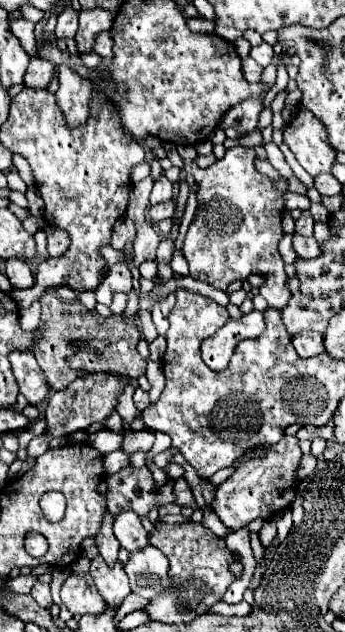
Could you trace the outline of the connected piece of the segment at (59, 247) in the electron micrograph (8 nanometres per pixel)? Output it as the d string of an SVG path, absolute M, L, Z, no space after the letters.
M47 227L47 249L49 249L49 255L51 257L57 257L57 255L63 255L69 247L69 237L67 237L67 231L63 229L57 229L57 227Z

